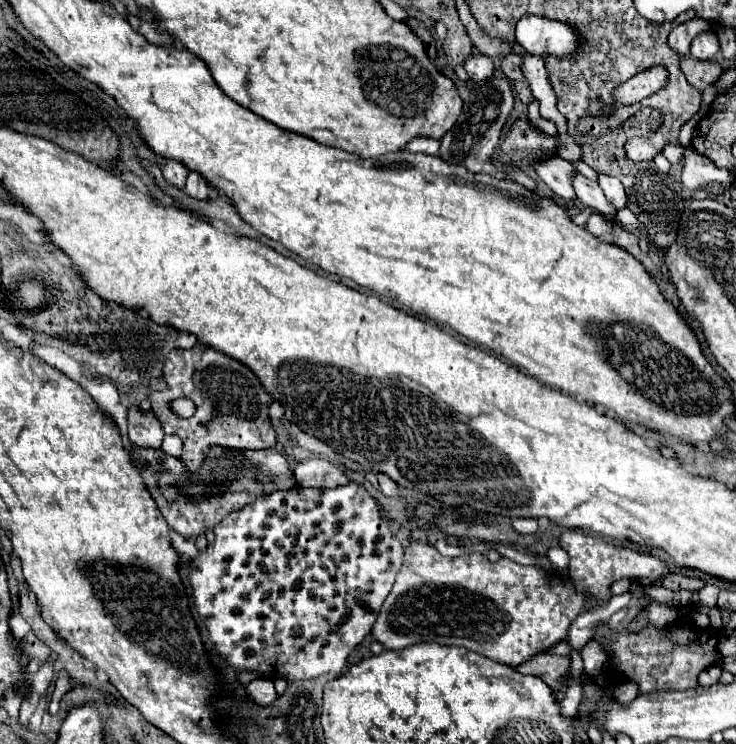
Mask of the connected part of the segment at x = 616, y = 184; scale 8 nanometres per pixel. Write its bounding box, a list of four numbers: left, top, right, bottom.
[599,174,627,210]

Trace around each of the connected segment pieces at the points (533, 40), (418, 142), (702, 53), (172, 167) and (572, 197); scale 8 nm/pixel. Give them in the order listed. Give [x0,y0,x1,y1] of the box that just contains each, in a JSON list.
[[515,16,581,58],[407,138,439,156],[691,32,719,60],[163,160,189,190],[535,156,577,202]]

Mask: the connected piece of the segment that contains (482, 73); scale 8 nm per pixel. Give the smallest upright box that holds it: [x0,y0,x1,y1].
[465,56,495,82]

